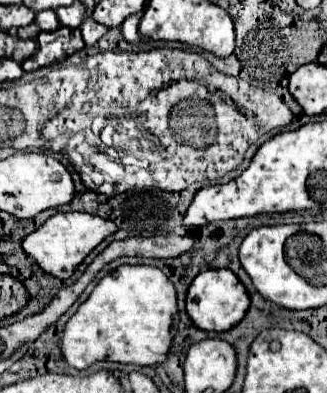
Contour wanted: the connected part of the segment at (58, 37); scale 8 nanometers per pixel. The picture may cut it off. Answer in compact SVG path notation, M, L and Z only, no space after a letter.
M59 26L53 32L41 32L37 36L37 42L39 42L37 52L21 64L25 72L33 72L41 66L49 66L53 62L59 62L85 46L83 38L81 38L81 30L67 28L67 26Z

